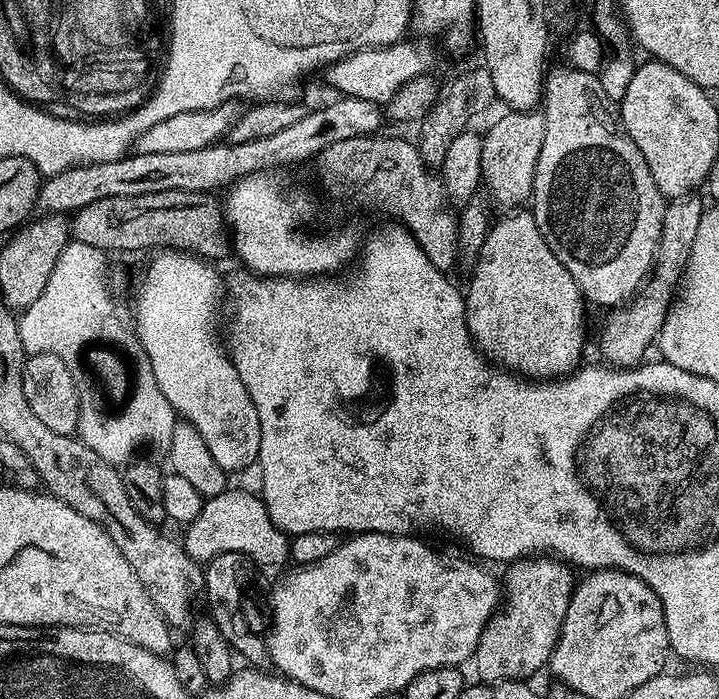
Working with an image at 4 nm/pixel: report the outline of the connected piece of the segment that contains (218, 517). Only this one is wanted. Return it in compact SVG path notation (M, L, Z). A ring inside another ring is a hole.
M232 486L222 494L205 499L198 518L194 518L194 522L183 529L184 552L191 560L207 562L219 552L240 552L257 565L280 564L289 559L288 533L274 524L263 499L255 491L252 492L243 492L242 489Z

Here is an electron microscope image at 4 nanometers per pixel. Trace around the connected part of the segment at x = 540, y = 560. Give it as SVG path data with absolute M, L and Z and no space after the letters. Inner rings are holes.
M533 556L509 563L508 573L502 576L502 596L506 606L501 607L492 620L482 630L480 645L476 647L474 665L481 681L499 682L501 680L527 681L540 667L547 665L552 658L552 652L562 630L562 622L566 618L566 610L570 606L574 579L573 569L563 560L550 556Z

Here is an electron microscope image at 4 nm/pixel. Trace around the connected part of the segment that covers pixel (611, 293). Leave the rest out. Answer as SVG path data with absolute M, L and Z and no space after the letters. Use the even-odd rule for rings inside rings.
M571 66L556 68L553 72L551 69L544 81L542 111L546 138L542 138L542 154L538 154L538 170L534 174L530 201L536 229L542 238L546 238L546 246L554 250L558 262L570 270L589 305L601 304L604 310L623 306L640 291L651 273L662 234L666 198L650 174L642 150L634 146L624 131L613 101L605 96L597 73L583 72Z

